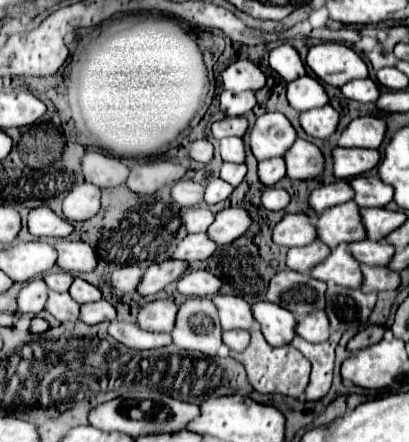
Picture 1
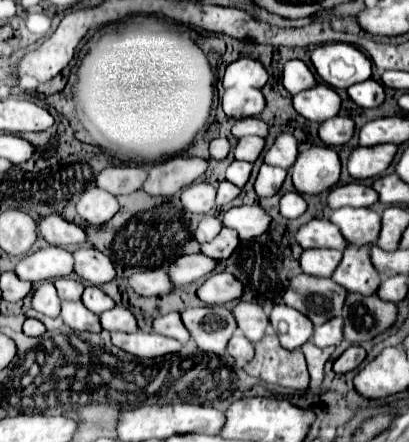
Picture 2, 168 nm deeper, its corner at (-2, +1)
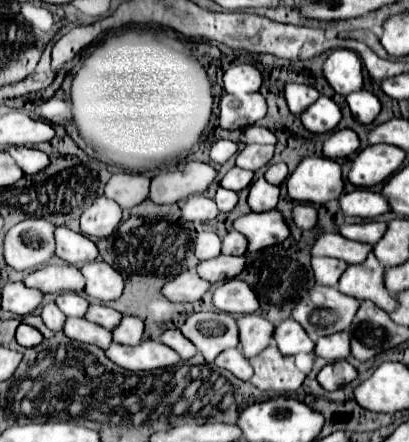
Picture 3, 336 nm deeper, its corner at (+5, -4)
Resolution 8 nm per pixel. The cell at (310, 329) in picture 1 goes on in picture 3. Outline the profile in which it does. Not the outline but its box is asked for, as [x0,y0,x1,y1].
[315,332,351,362]

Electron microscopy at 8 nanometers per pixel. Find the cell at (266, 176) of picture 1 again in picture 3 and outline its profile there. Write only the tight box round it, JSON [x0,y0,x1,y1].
[249,178,279,212]

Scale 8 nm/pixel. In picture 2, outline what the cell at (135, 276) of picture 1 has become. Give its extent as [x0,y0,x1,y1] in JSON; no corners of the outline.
[128,269,174,297]

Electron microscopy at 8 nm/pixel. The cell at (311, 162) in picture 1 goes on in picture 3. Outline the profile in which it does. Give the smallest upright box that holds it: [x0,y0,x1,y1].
[287,158,343,204]

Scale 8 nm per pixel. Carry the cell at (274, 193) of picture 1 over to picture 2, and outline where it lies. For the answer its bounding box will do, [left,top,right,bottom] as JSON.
[280,191,306,219]

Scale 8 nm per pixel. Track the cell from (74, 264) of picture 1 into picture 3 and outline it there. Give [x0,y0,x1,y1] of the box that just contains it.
[81,260,125,302]

